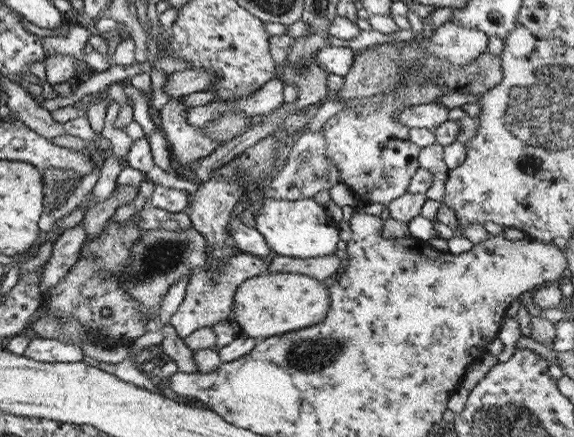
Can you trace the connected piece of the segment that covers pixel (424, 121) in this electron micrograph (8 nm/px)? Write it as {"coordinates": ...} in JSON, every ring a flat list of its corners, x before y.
{"coordinates":[[428,103,400,110,398,119,408,128,434,129,448,121,448,114,448,107,440,103]]}

